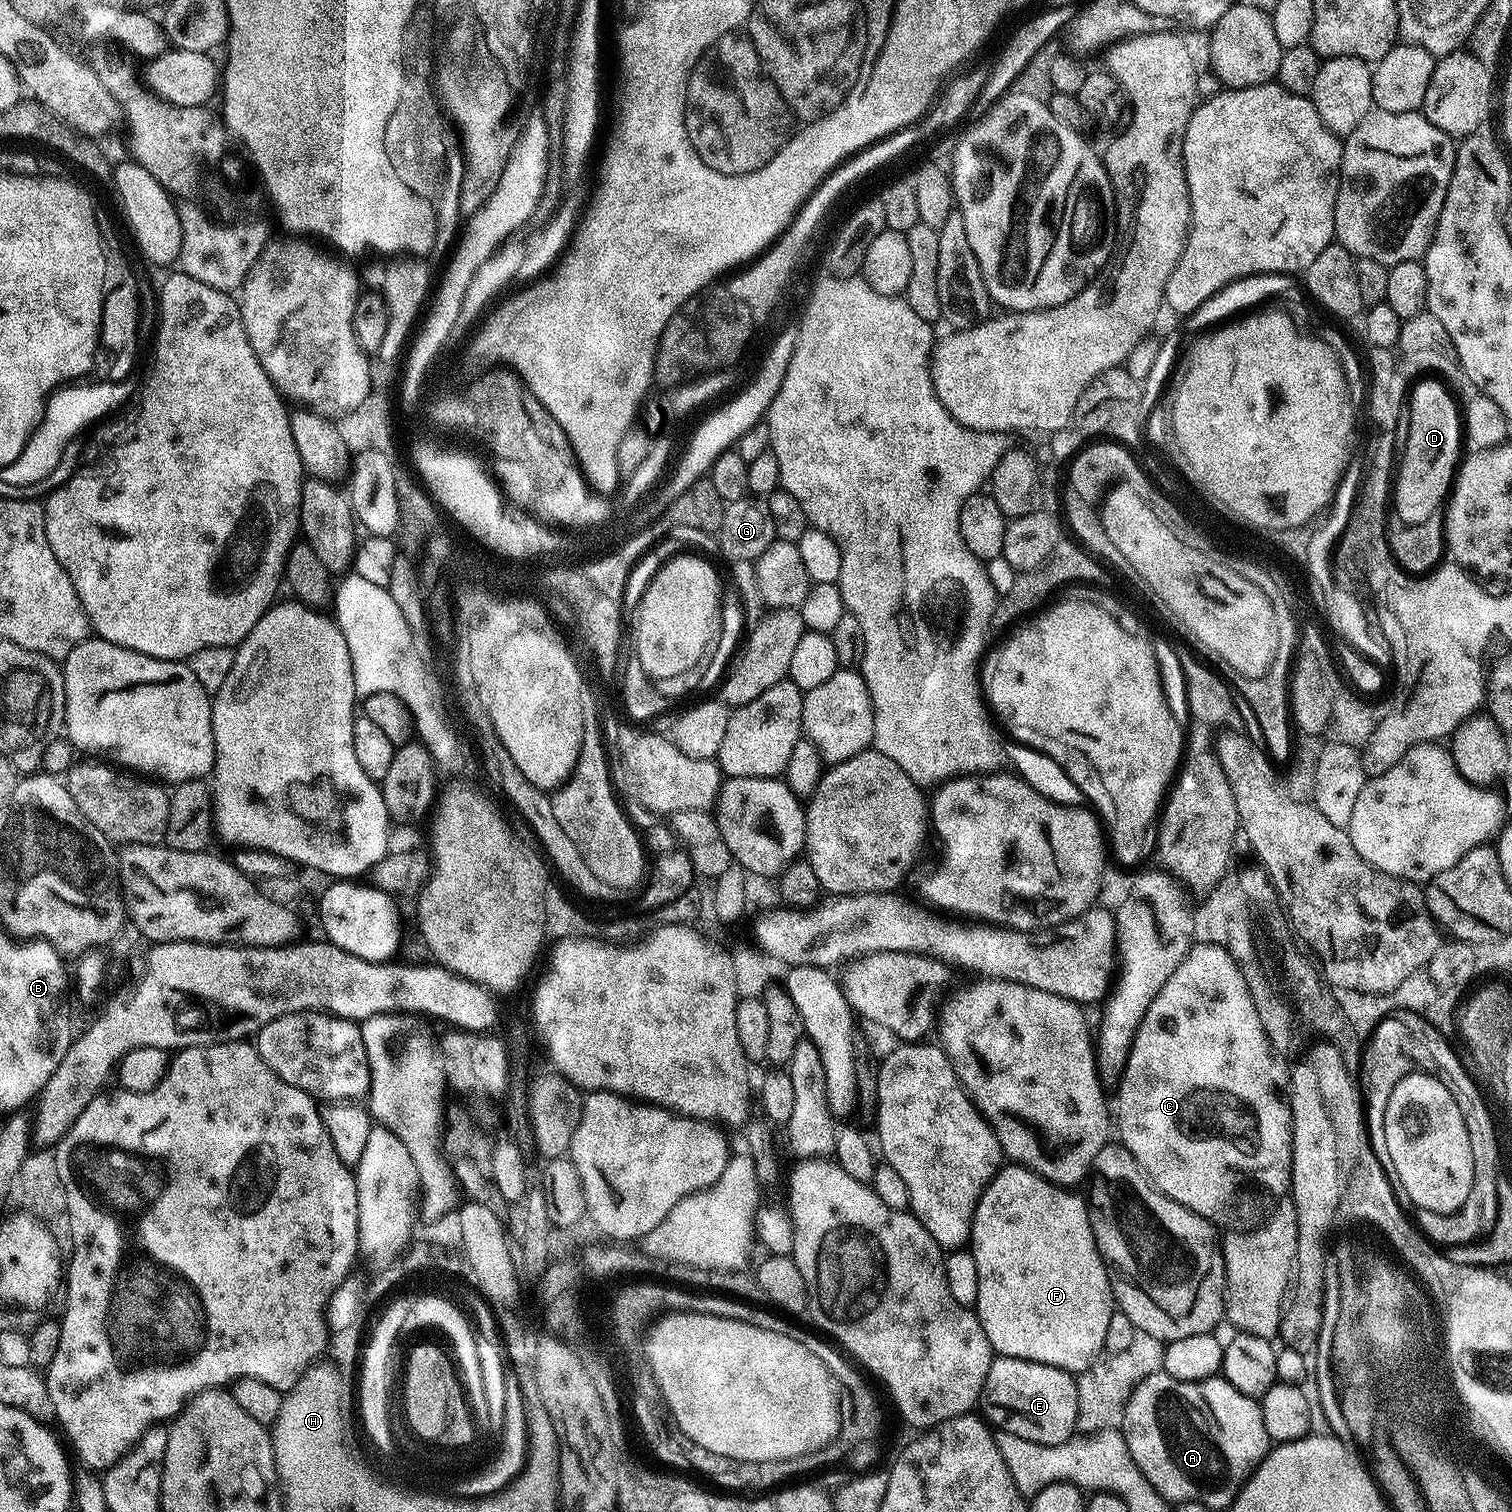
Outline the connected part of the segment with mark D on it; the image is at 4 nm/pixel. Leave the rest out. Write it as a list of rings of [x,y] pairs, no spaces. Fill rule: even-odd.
[[[1420,380],[1416,385],[1411,385],[1410,395],[1406,400],[1406,422],[1407,418],[1408,437],[1402,440],[1404,457],[1399,457],[1398,471],[1394,476],[1394,512],[1396,510],[1400,515],[1400,524],[1417,524],[1426,522],[1430,514],[1438,511],[1453,487],[1454,473],[1462,456],[1462,412],[1458,404],[1456,408],[1456,400],[1448,393],[1446,385],[1439,384],[1436,380]]]

